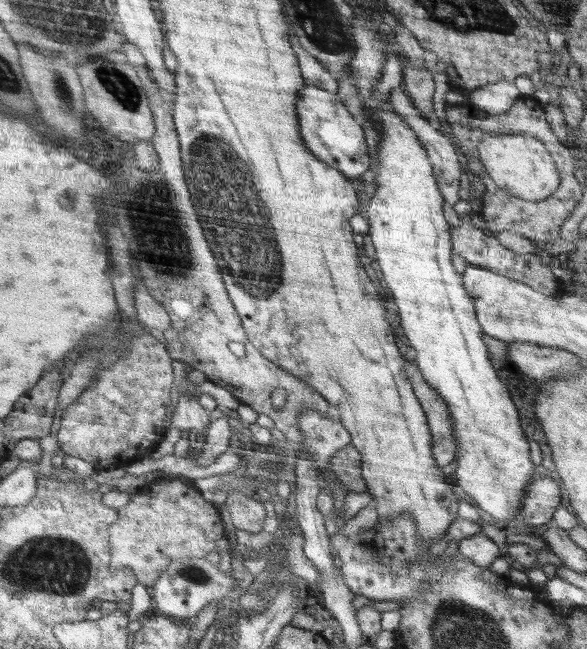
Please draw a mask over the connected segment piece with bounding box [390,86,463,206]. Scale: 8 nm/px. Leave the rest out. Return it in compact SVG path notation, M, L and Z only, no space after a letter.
M404 87L394 88L390 94L392 105L396 113L410 125L410 129L416 131L416 135L420 143L424 145L424 149L428 152L428 158L432 162L432 173L435 174L436 182L439 183L440 190L443 191L443 197L453 206L460 200L460 174L462 174L462 164L458 161L456 153L456 145L452 143L450 138L439 130L434 120L423 115L416 107L409 95L405 92Z

